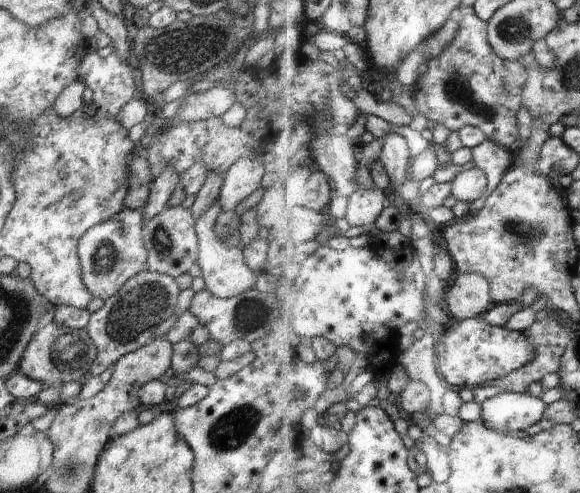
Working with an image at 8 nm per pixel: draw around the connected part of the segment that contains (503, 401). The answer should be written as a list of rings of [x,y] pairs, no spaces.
[[[508,392],[486,401],[483,416],[486,425],[502,433],[522,431],[540,423],[548,404],[528,393]]]

